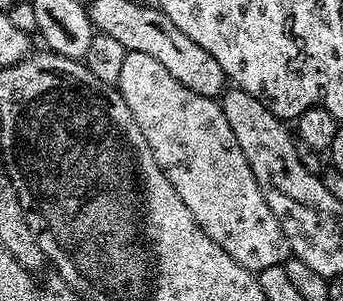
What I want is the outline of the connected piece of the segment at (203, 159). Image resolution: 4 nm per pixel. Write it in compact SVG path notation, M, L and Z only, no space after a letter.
M126 51L123 57L116 88L127 101L135 125L147 137L159 169L175 185L175 193L191 209L191 217L199 221L199 229L243 269L258 273L284 264L291 255L289 242L275 213L271 213L271 205L263 201L255 173L251 173L243 149L239 149L239 141L223 117L220 102L187 89L159 61L134 51Z

